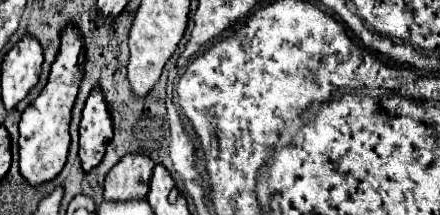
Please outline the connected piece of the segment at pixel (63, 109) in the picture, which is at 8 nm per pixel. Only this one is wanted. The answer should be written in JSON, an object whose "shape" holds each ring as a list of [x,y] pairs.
{"shape":[[[68,26],[62,32],[62,46],[52,64],[48,84],[44,86],[40,96],[30,104],[30,108],[24,110],[22,120],[20,120],[20,140],[18,140],[20,174],[24,176],[24,180],[32,182],[32,186],[54,180],[66,164],[66,156],[68,156],[68,148],[70,148],[68,124],[70,124],[72,106],[74,106],[74,100],[78,94],[78,86],[82,80],[82,72],[84,72],[82,38],[76,28]]]}

